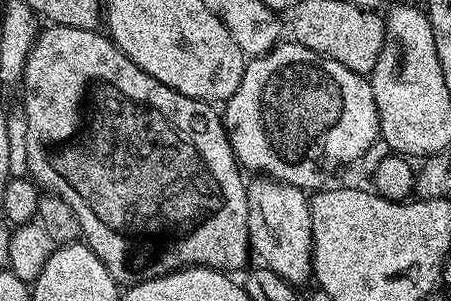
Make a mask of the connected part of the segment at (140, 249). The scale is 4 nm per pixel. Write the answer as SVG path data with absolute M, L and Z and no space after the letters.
M46 26L34 38L34 45L26 59L22 71L20 88L26 91L24 111L28 118L28 162L29 175L39 189L51 196L64 198L68 206L80 218L82 227L81 239L104 262L108 274L119 282L145 280L151 276L167 276L169 272L178 272L182 268L217 268L227 274L237 273L237 268L247 267L246 259L251 259L250 231L248 230L248 198L246 197L247 181L242 180L238 159L230 145L226 125L213 103L188 98L176 90L161 84L152 74L145 72L132 58L128 58L114 45L109 35L101 31L80 30L68 26Z

